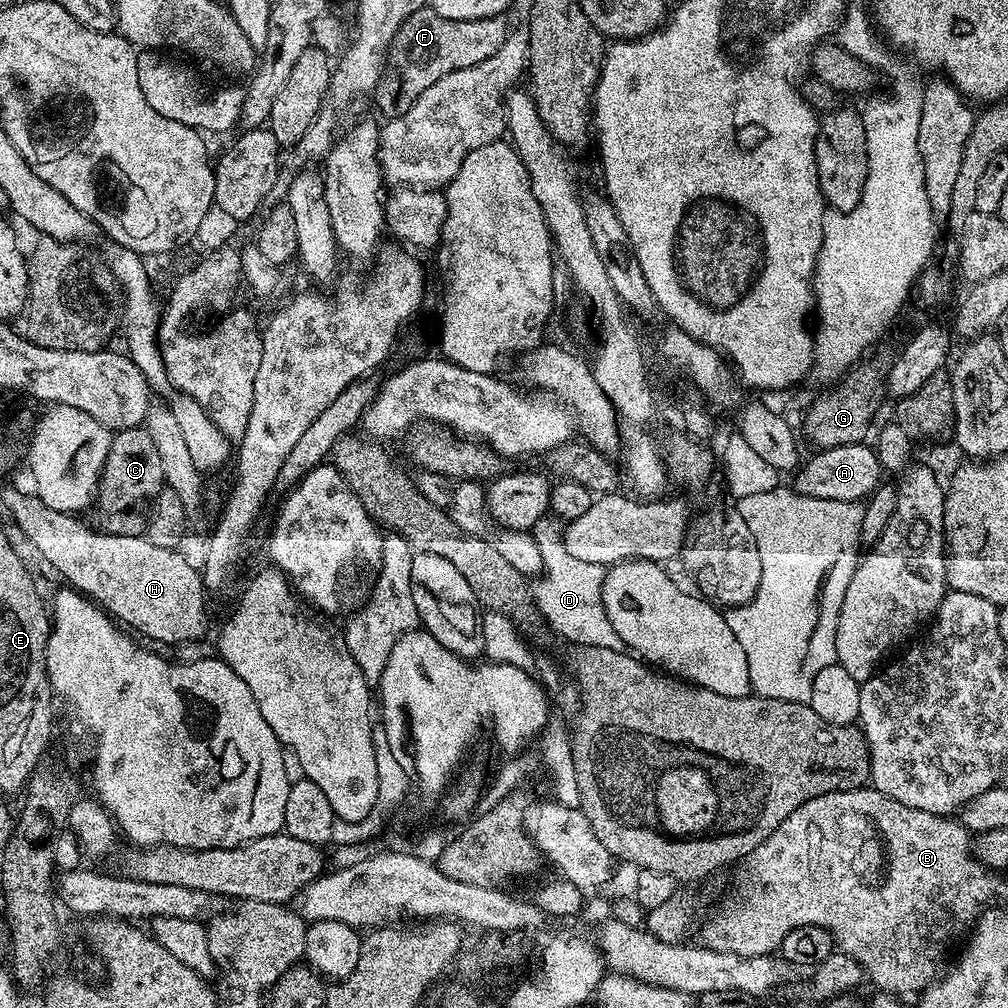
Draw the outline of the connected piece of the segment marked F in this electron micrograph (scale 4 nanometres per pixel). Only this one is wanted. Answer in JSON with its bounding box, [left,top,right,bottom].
[374,6,510,118]

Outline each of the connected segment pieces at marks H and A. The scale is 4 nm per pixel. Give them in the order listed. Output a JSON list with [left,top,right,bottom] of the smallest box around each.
[[22,494,208,644],[794,442,882,502]]

